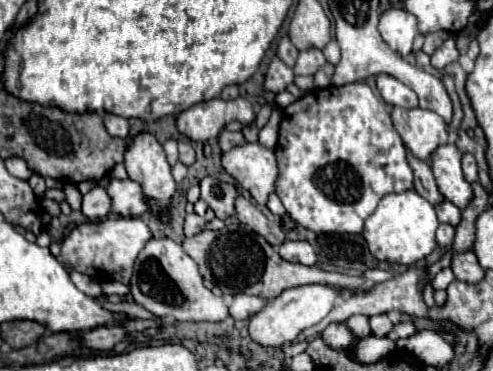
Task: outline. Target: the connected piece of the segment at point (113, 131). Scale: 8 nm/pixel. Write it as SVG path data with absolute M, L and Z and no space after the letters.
M105 114L103 122L105 122L105 128L111 136L117 136L117 138L127 138L129 136L129 122L125 118L115 116L115 114Z

